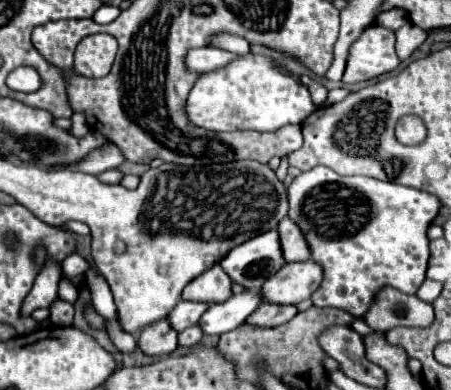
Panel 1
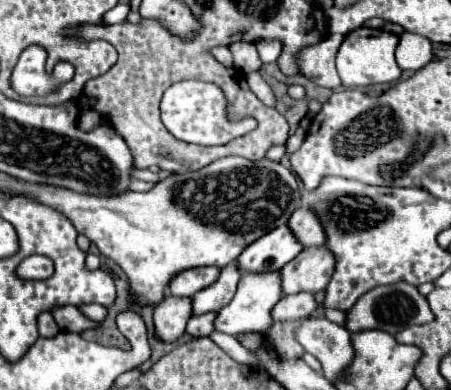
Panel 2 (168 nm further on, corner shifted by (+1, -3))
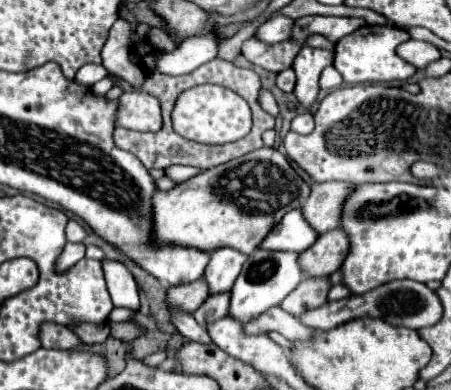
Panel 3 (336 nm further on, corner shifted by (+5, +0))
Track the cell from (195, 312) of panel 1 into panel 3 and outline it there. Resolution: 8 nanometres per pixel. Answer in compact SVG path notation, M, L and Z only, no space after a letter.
M232 248L212 250L210 262L208 262L206 272L204 272L204 278L210 286L210 294L230 292L244 262L246 262L246 256L232 250Z

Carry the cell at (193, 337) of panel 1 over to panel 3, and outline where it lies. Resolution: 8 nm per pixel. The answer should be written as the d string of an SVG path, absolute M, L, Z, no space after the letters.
M230 294L208 296L208 300L194 312L196 322L200 322L204 326L208 322L214 322L214 320L226 316L228 314L228 302L230 302Z

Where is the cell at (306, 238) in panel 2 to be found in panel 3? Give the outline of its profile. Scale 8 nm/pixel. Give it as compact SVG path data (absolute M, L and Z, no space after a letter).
M352 182L312 184L312 194L302 206L306 220L312 222L312 226L316 226L320 234L338 228L344 202L352 194L352 190L354 190Z

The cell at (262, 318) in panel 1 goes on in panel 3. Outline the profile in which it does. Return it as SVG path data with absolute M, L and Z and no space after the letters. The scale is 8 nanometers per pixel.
M304 278L294 292L290 292L280 304L286 312L298 316L306 310L326 304L328 290L332 288L328 278Z

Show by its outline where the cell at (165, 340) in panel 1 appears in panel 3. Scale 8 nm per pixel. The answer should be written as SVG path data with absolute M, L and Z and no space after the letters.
M204 278L190 284L168 288L168 304L172 308L182 308L186 312L198 310L206 298L208 298L208 284L204 282Z

